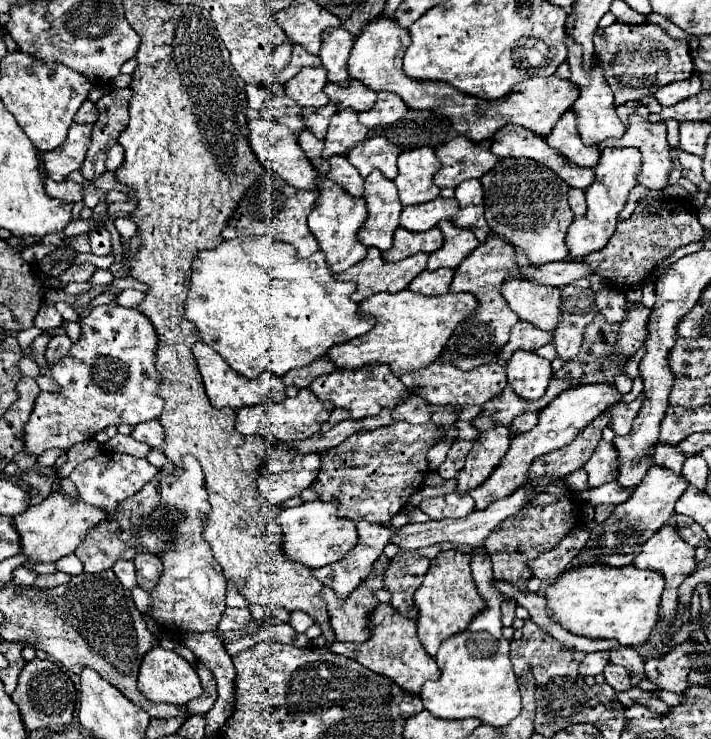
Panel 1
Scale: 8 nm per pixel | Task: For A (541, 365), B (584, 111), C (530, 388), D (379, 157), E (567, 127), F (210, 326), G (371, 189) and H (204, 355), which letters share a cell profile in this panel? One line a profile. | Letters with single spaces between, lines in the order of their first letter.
A C
B
D
E
F
G
H

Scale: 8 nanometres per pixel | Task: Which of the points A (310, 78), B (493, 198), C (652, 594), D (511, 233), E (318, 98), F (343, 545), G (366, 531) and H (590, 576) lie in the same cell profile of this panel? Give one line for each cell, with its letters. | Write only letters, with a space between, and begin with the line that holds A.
A E
B D
C H
F
G

